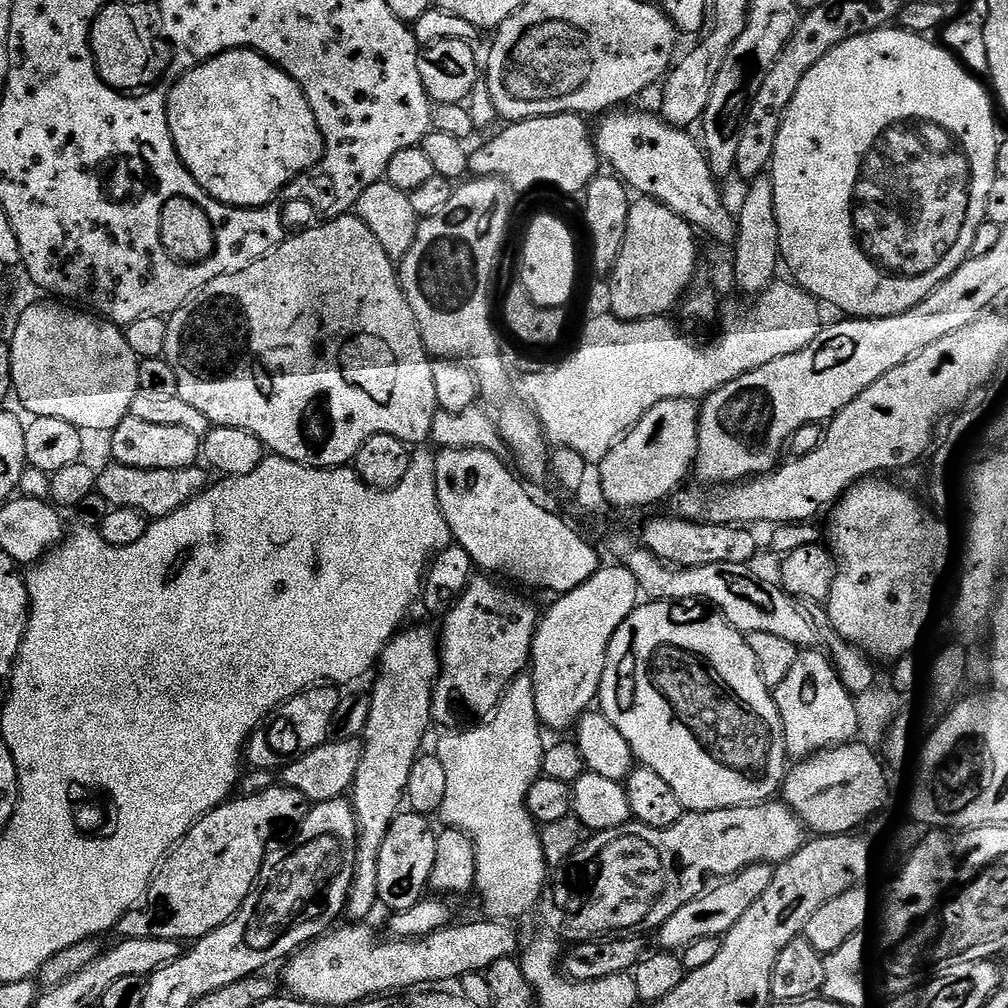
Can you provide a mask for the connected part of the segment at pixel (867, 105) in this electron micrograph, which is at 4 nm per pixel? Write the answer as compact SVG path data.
M885 26L834 46L830 54L810 66L778 130L770 179L774 190L774 214L778 218L783 267L792 271L791 279L805 292L825 305L833 304L840 314L848 318L893 316L918 306L918 302L926 299L972 255L974 234L978 234L978 226L986 223L986 197L990 194L990 186L994 186L996 181L996 159L1001 142L1001 137L996 136L996 116L992 113L994 100L989 89L984 89L980 85L983 83L947 47L937 44L928 36L907 32L899 26Z

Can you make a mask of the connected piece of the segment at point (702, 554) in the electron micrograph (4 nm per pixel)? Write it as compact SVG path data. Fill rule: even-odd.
M679 515L656 516L644 528L643 547L651 550L669 566L693 568L707 564L743 564L756 552L756 540L749 529L731 524L702 524L699 520L685 520Z

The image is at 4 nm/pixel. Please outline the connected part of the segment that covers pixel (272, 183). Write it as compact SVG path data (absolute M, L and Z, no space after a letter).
M231 51L227 55L219 55L217 59L204 62L201 70L188 76L184 83L176 88L175 95L172 96L171 113L174 118L176 152L180 156L181 162L186 166L186 170L198 182L198 186L209 196L218 202L228 204L232 208L262 208L273 203L276 195L283 193L291 185L297 176L301 175L304 168L310 166L311 159L319 158L324 152L324 147L320 143L320 138L316 137L315 125L312 124L312 111L307 109L304 96L301 95L300 84L294 82L276 64L265 62L264 59L250 54L250 51Z

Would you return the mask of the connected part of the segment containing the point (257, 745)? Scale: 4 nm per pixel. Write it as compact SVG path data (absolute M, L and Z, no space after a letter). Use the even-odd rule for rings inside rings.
M313 686L285 700L279 708L267 717L266 722L248 737L246 741L246 760L256 768L283 769L284 765L299 760L310 750L328 740L330 718L334 718L334 710L342 699L332 686Z

